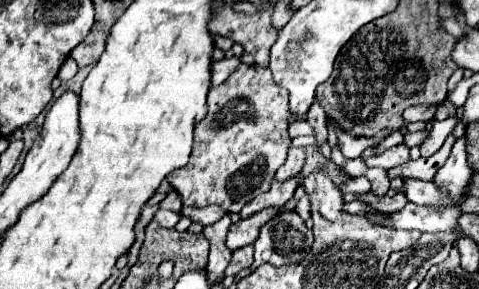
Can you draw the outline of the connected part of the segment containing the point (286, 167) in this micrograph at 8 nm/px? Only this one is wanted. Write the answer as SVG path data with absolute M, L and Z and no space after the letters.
M291 147L287 161L277 169L275 179L285 181L289 177L297 177L305 165L305 147Z

